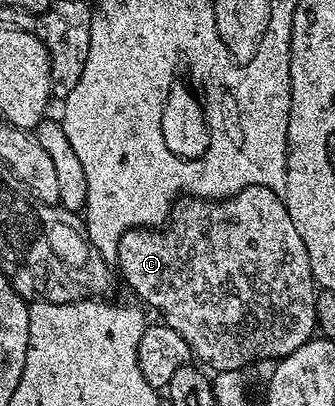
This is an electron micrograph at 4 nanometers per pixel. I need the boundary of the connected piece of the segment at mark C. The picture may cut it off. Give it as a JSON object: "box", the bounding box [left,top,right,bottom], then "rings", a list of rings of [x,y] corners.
{"box":[115,186,317,373],"rings":[[[251,186],[236,193],[235,196],[219,201],[198,198],[180,199],[172,208],[169,223],[166,226],[160,227],[158,230],[154,228],[134,228],[124,234],[117,246],[115,260],[117,261],[118,275],[119,272],[123,275],[124,282],[144,300],[142,303],[148,309],[150,309],[149,307],[156,308],[163,315],[160,316],[162,323],[169,325],[173,330],[177,330],[177,334],[181,334],[181,338],[185,338],[185,342],[191,347],[192,357],[200,365],[206,366],[208,369],[213,368],[211,370],[216,373],[237,370],[263,359],[278,362],[284,356],[293,354],[293,350],[297,350],[305,341],[316,335],[315,297],[317,295],[317,285],[309,262],[309,250],[305,250],[305,242],[301,238],[301,234],[297,234],[295,223],[289,218],[289,212],[283,204],[282,197],[269,188]]]}

